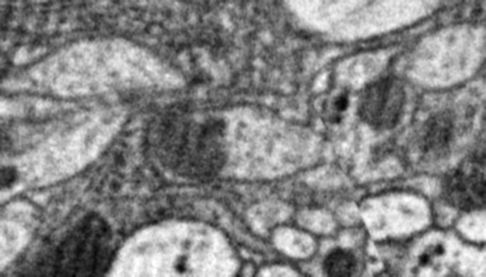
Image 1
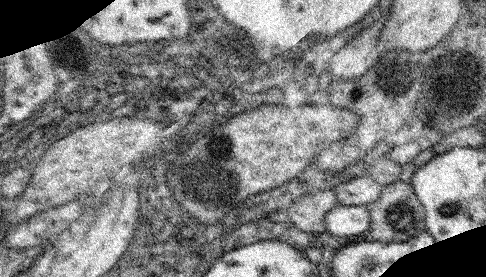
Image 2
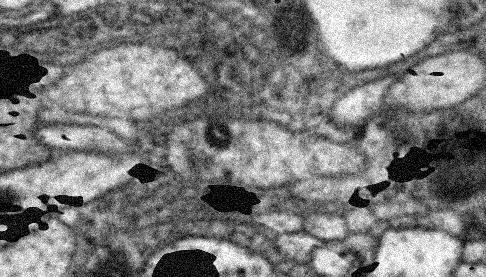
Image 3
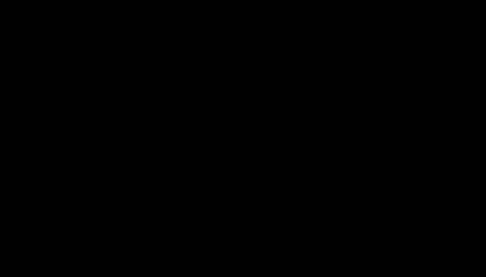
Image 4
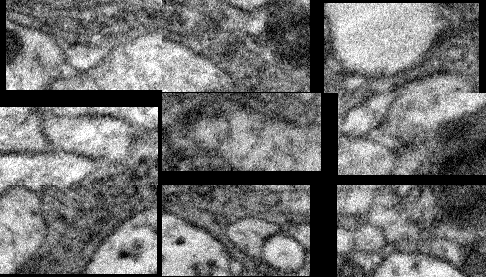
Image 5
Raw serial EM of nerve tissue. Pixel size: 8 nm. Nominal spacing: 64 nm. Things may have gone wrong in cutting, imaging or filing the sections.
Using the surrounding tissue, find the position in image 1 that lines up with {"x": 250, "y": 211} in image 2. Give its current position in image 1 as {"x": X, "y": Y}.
{"x": 214, "y": 188}

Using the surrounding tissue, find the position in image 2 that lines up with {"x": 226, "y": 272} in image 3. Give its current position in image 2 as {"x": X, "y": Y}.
{"x": 264, "y": 271}

